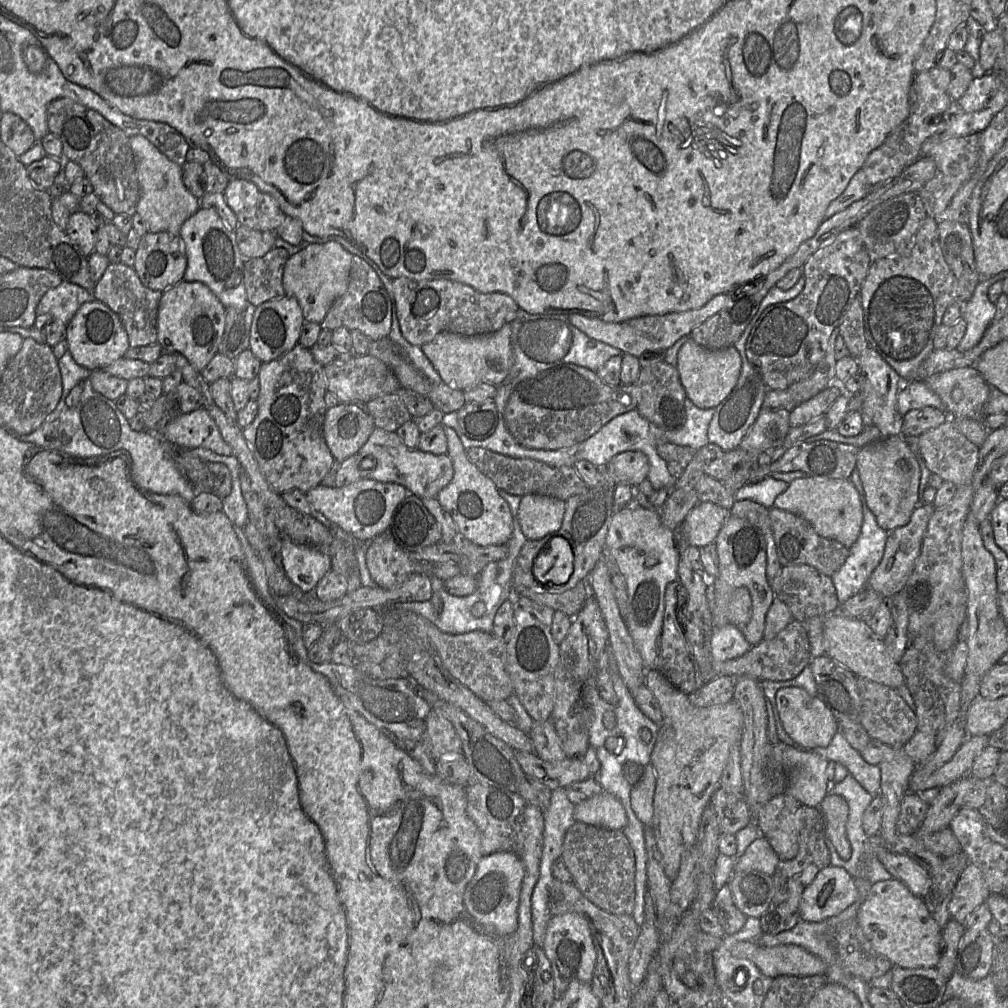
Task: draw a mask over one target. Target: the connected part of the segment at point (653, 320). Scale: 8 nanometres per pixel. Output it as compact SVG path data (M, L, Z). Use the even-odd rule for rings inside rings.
M727 293L716 295L699 309L664 315L642 316L624 322L604 322L580 314L568 315L568 319L588 337L618 348L624 354L640 357L645 352L666 351L682 337L690 336L696 327L722 310L727 302L727 296Z

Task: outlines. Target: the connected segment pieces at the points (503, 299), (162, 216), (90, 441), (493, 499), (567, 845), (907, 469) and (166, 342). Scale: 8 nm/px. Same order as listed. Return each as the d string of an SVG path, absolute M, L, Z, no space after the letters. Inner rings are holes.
M393 279L396 313L402 336L412 345L422 347L441 332L464 336L496 332L517 316L518 304L501 292L481 293L469 285L448 279Z
M134 135L129 139L133 151L140 197L136 212L146 222L148 232L170 232L179 235L183 223L200 208L200 201L184 185L182 166L171 161L166 155L143 135Z
M68 350L58 359L58 365L62 378L62 394L54 411L30 434L23 435L11 429L6 430L19 440L74 456L91 457L126 450L131 457L131 478L139 488L158 494L176 494L191 503L197 490L178 469L173 459L175 446L161 439L158 434L146 430L133 430L128 419L117 408L115 401L93 389L88 379L91 370L77 364ZM82 381L80 399L76 406L69 407L66 398L71 389Z
M444 427L444 432L448 443L447 455L452 460L454 475L450 483L438 493L439 503L452 517L460 537L481 546L506 545L513 530L508 503L499 495L495 483L469 460L467 449L454 429Z
M576 821L566 832L562 859L582 894L615 915L632 915L635 902L635 855L622 830Z
M902 435L883 437L859 449L856 460L863 488L864 501L874 514L878 525L886 531L907 524L919 505L921 477L918 455Z
M182 280L162 293L158 306L157 343L163 352L178 352L201 371L219 350L225 327L225 309L206 284Z

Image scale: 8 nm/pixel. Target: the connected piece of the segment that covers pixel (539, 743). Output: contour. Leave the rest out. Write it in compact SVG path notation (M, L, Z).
M551 719L541 722L534 721L529 736L534 746L534 752L541 759L549 762L560 762L567 758Z

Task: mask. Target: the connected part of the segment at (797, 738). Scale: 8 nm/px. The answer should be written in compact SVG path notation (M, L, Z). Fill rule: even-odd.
M790 686L780 689L776 694L776 705L783 729L796 747L805 750L827 747L839 731L839 723L825 703L803 688Z

